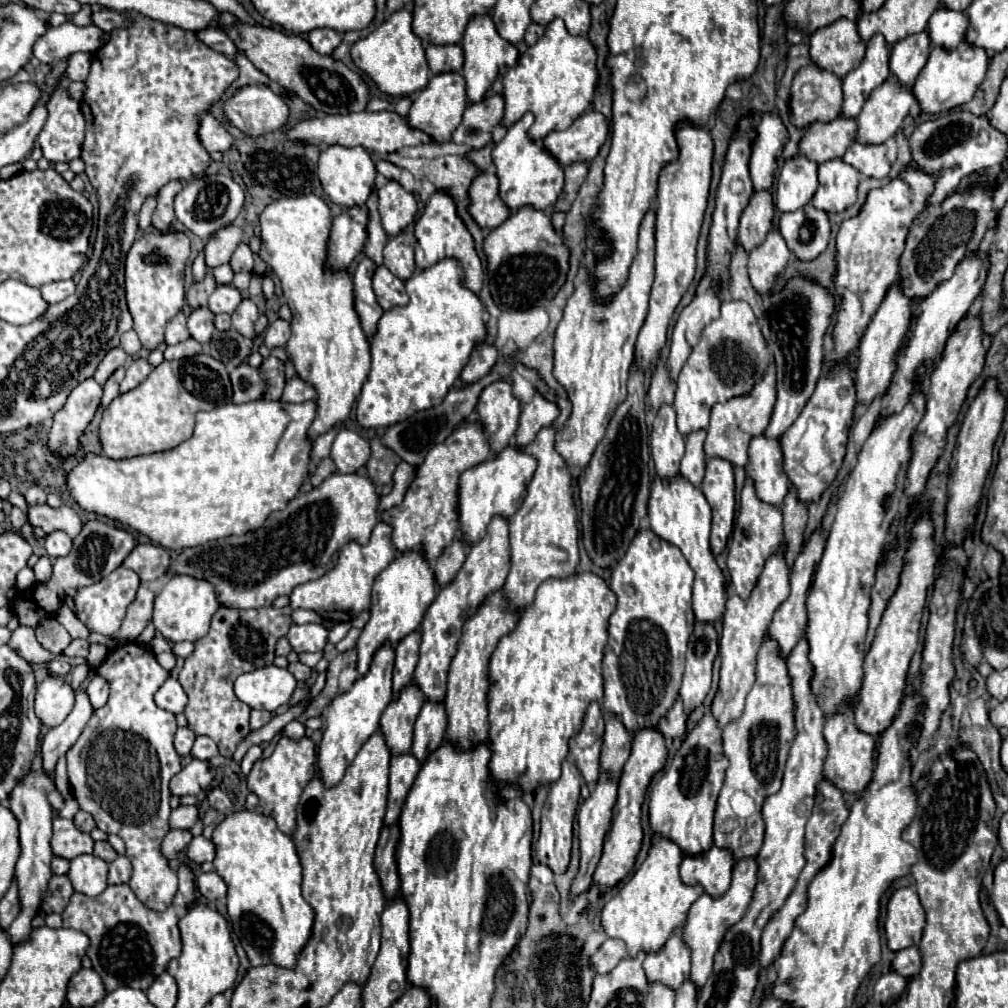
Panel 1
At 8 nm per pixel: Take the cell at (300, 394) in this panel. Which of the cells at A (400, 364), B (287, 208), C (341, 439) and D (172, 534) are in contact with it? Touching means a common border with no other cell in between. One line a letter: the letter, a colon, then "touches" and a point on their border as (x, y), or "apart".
A: apart
B: touches (309, 384)
C: apart
D: touches (296, 402)

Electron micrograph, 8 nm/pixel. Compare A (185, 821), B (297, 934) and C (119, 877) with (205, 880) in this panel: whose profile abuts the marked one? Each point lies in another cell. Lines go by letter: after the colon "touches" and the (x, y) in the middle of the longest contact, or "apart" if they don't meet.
A: apart
B: touches (225, 883)
C: apart

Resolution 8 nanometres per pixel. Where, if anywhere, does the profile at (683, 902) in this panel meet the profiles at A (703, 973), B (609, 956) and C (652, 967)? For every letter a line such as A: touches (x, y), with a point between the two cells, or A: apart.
A: touches (692, 906)
B: touches (622, 941)
C: touches (664, 942)

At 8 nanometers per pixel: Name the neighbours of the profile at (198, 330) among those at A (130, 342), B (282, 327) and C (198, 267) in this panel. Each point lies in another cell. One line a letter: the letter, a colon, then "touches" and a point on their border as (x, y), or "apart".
A: apart
B: apart
C: apart

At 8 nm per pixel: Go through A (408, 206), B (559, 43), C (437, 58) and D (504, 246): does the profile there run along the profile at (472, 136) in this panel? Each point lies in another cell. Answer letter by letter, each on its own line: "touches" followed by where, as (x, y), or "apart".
A: apart
B: touches (503, 106)
C: apart
D: apart

